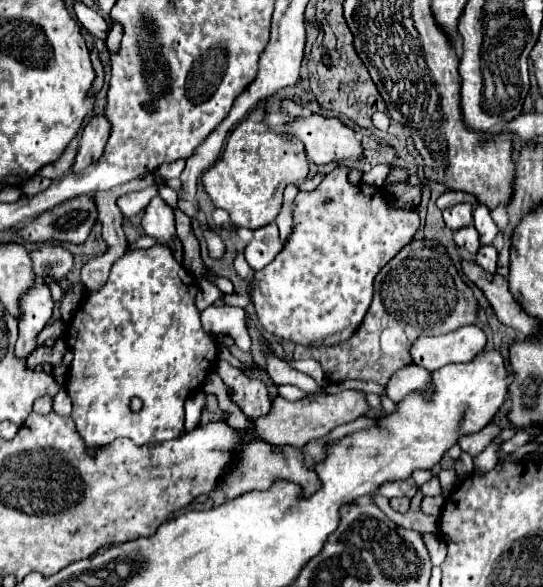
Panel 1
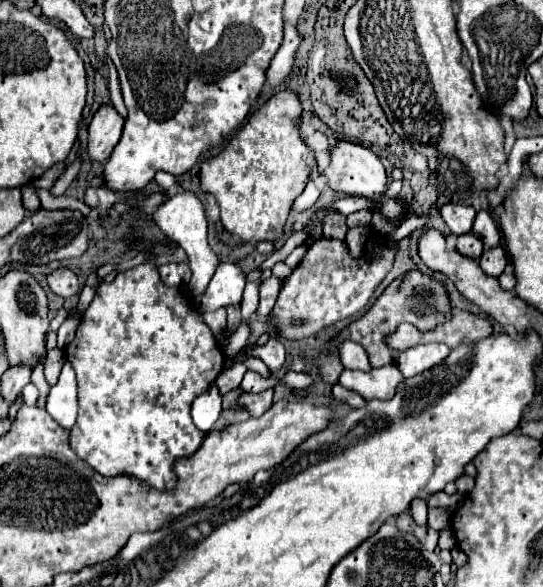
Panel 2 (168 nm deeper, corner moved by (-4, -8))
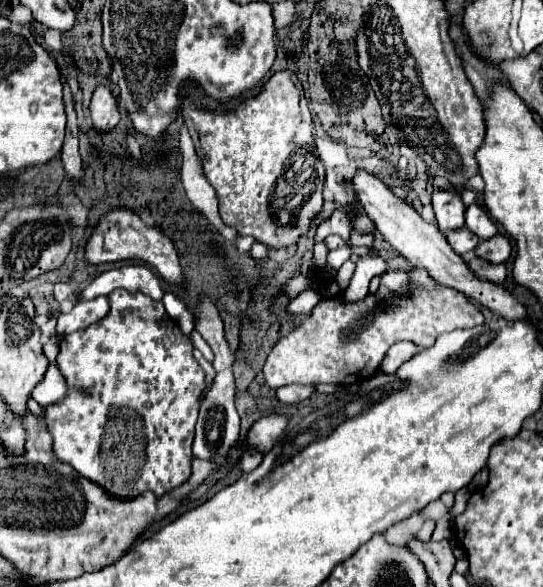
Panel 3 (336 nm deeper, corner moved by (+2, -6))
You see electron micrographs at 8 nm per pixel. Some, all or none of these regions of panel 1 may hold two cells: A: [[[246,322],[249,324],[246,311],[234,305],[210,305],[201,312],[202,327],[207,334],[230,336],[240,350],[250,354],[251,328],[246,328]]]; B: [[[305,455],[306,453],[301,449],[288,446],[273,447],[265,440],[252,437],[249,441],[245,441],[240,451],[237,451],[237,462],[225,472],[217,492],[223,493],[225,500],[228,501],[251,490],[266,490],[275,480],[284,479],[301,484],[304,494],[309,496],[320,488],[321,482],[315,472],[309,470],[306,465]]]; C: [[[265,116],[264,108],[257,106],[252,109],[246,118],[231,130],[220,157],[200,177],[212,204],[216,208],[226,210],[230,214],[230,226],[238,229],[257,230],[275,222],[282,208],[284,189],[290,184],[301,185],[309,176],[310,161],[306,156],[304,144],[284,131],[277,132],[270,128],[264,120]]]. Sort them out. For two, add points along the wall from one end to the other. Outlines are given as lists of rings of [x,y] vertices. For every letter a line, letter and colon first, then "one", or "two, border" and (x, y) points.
A: one
B: one
C: one

